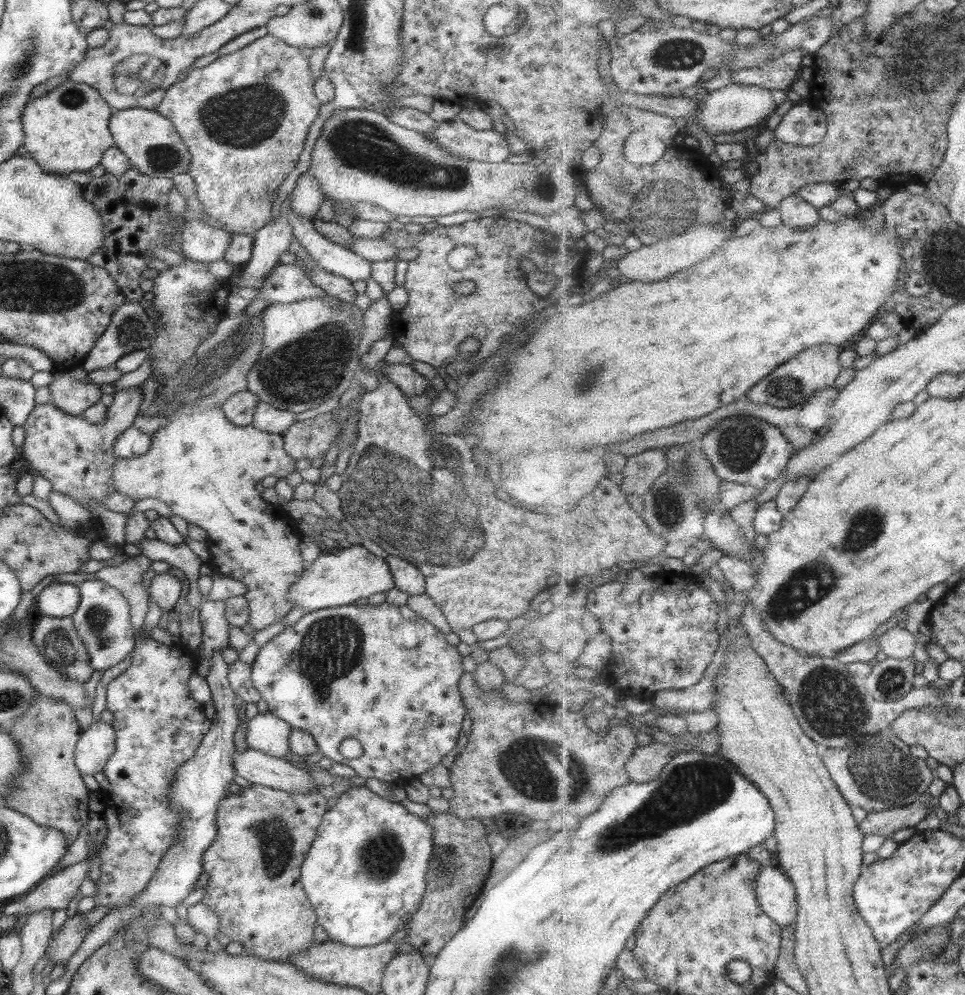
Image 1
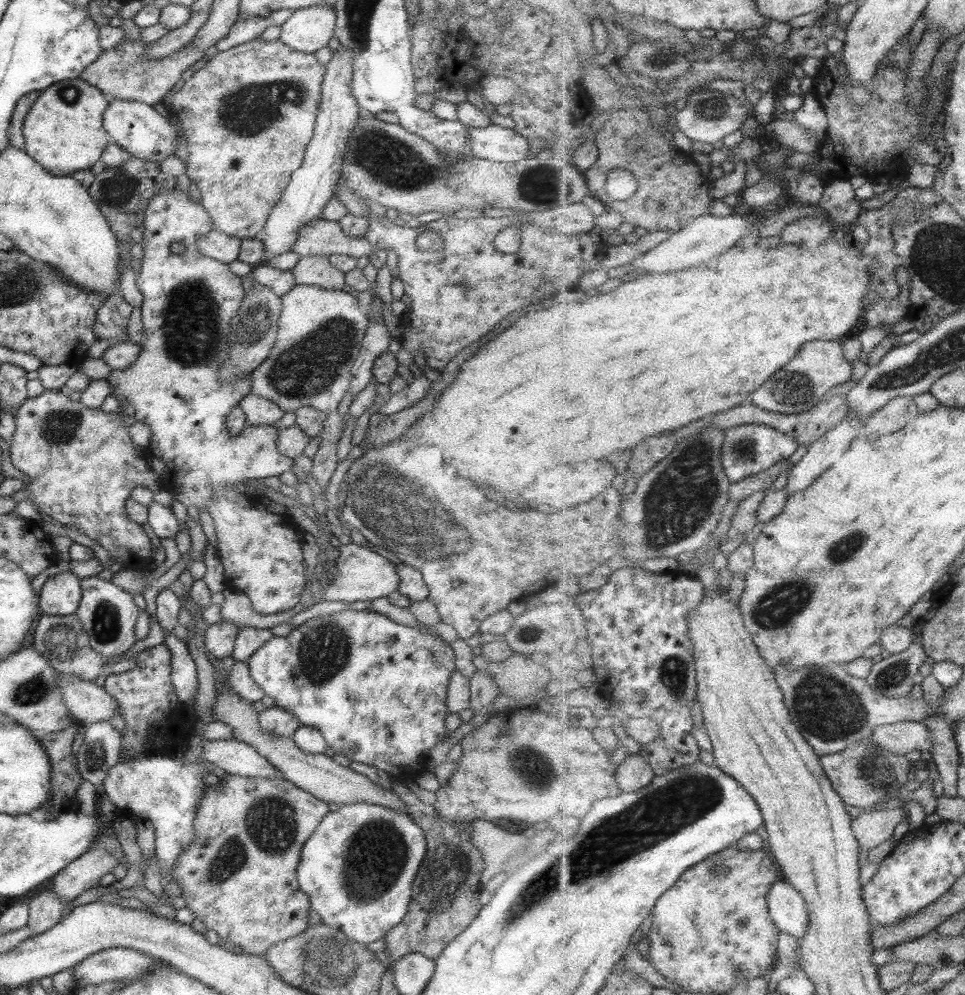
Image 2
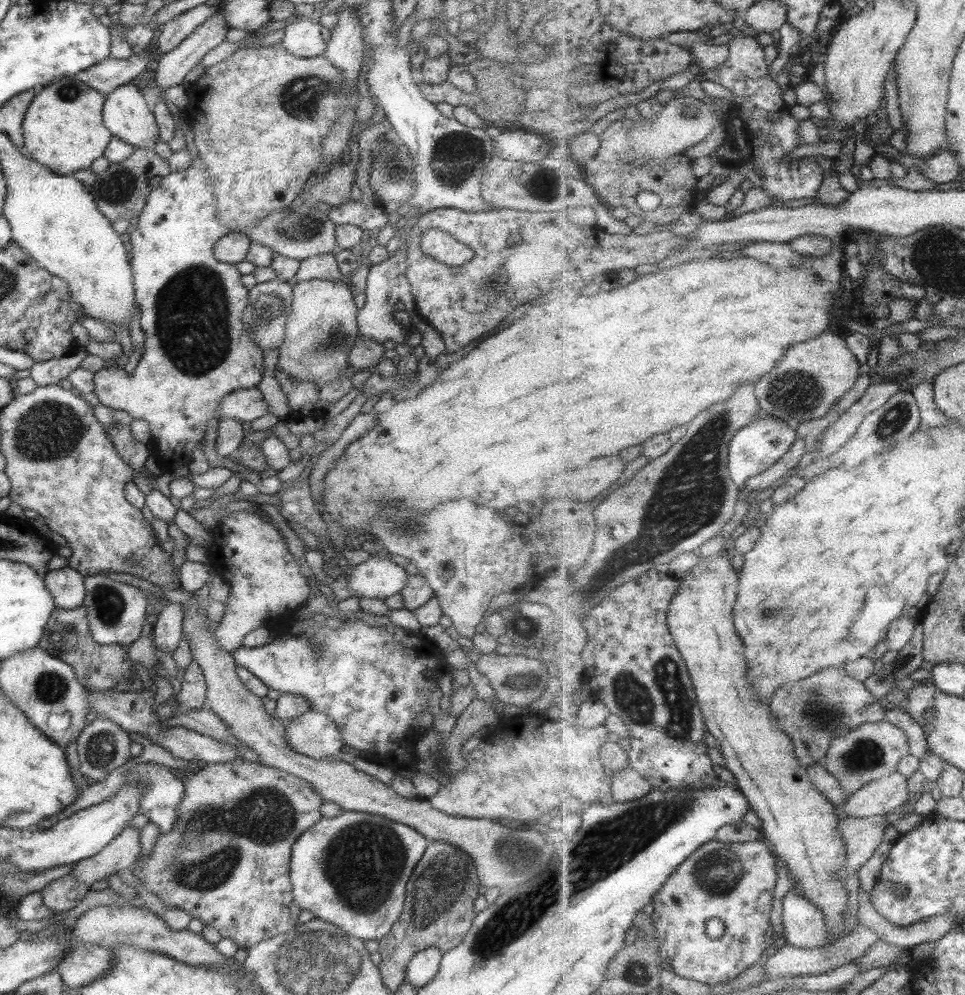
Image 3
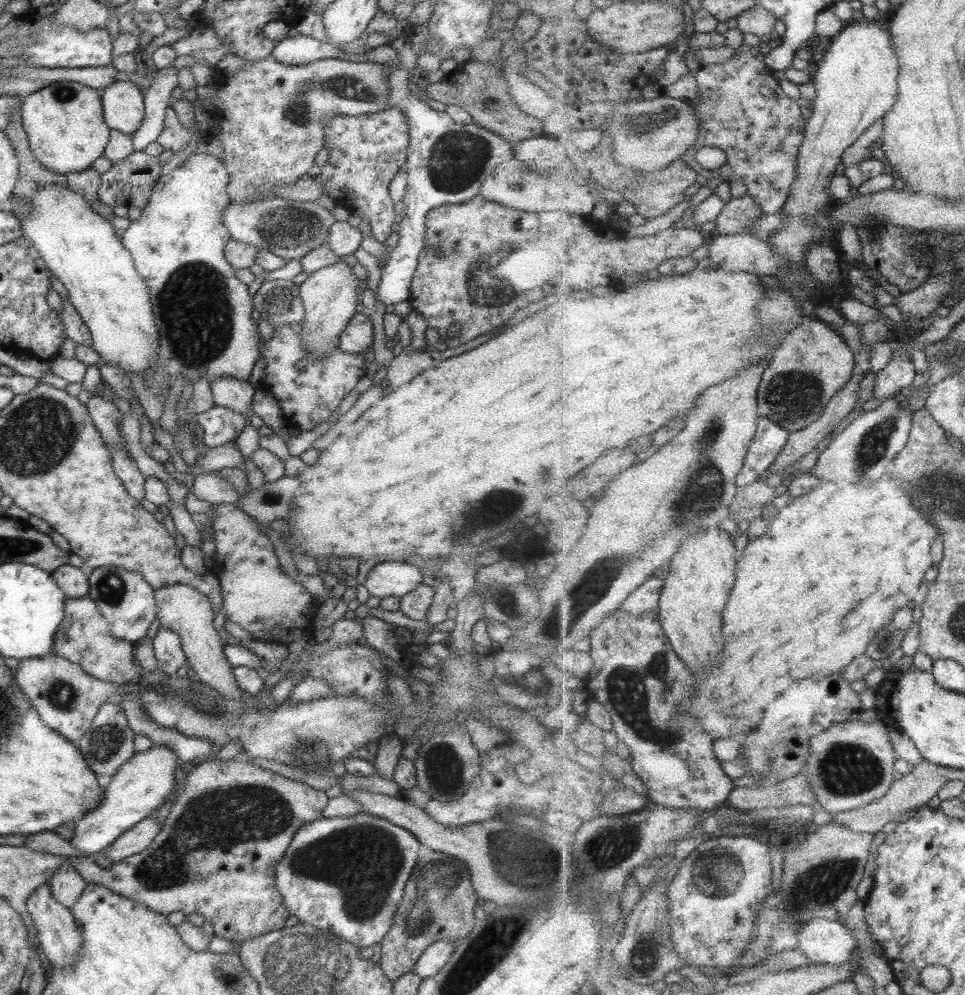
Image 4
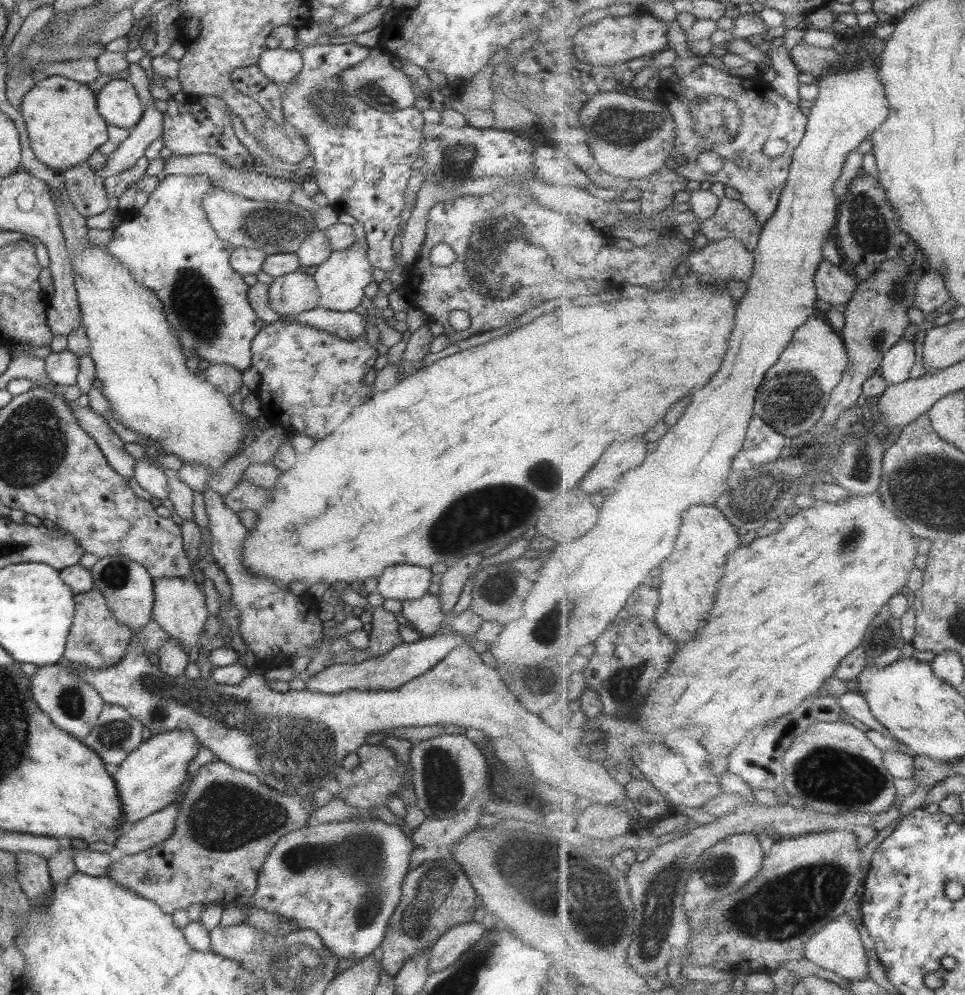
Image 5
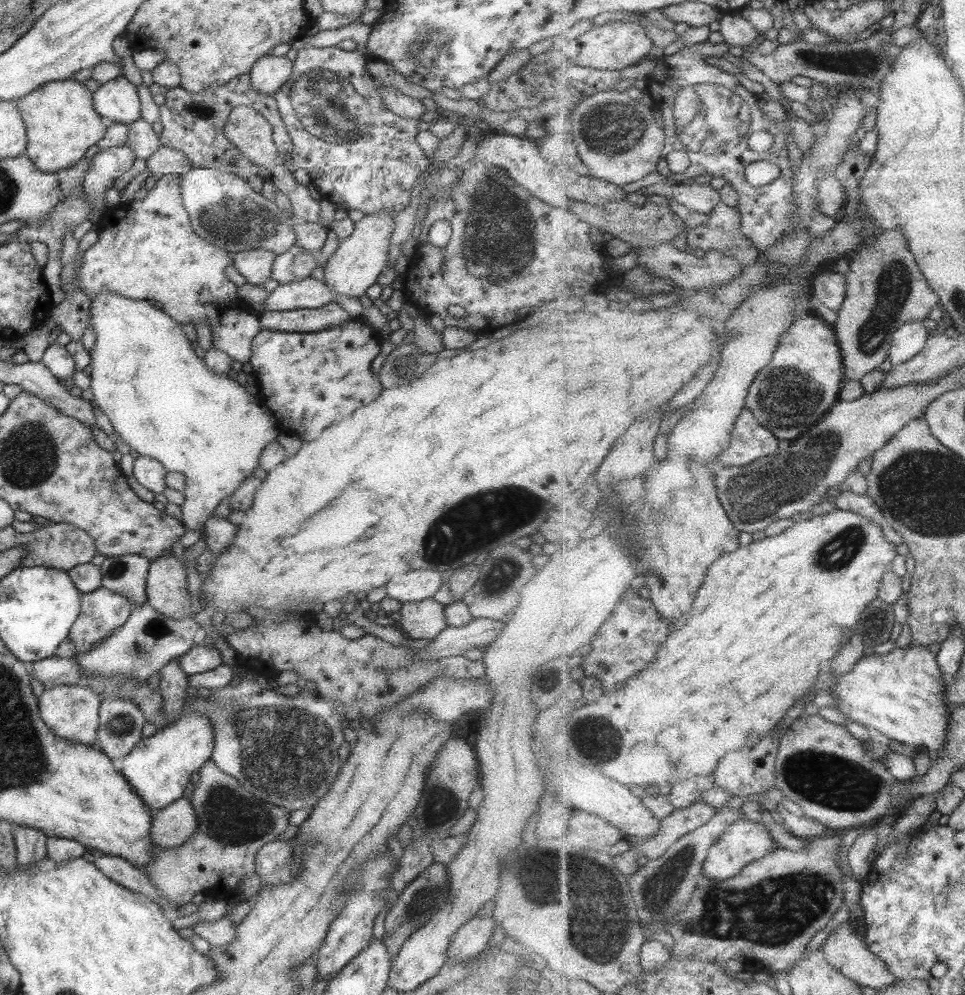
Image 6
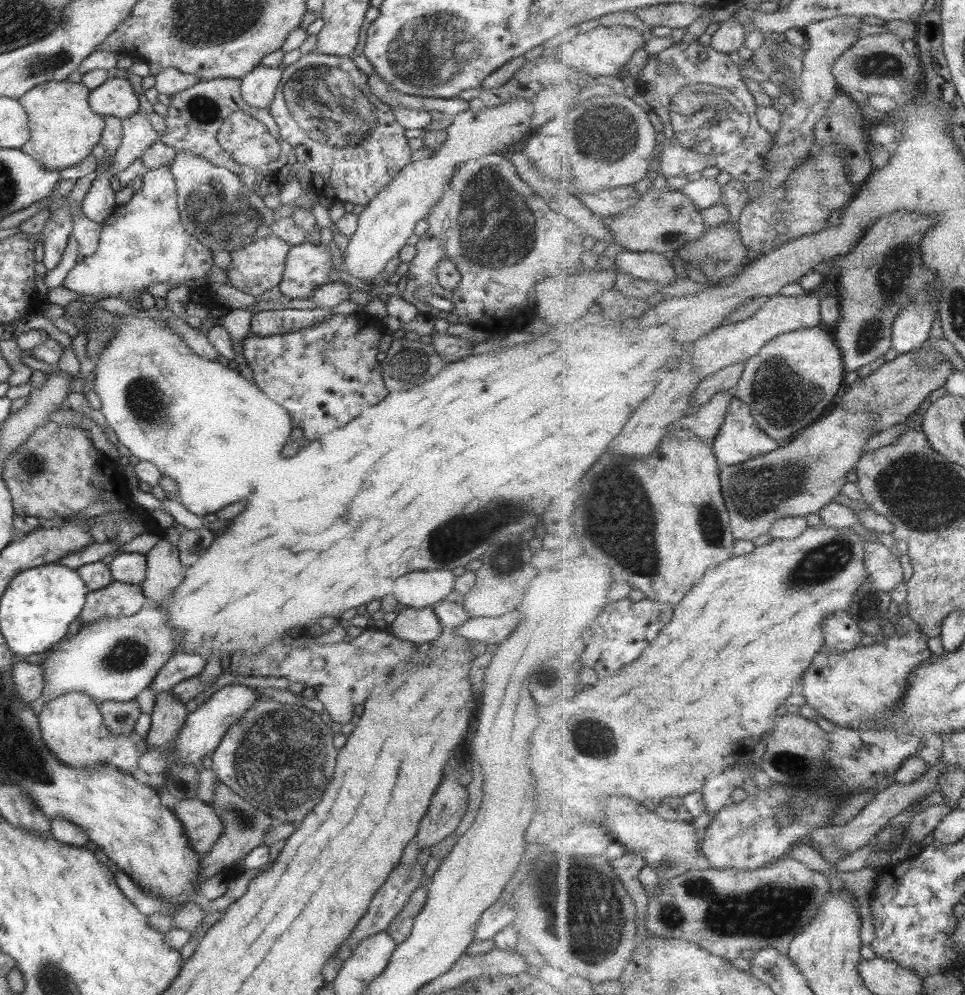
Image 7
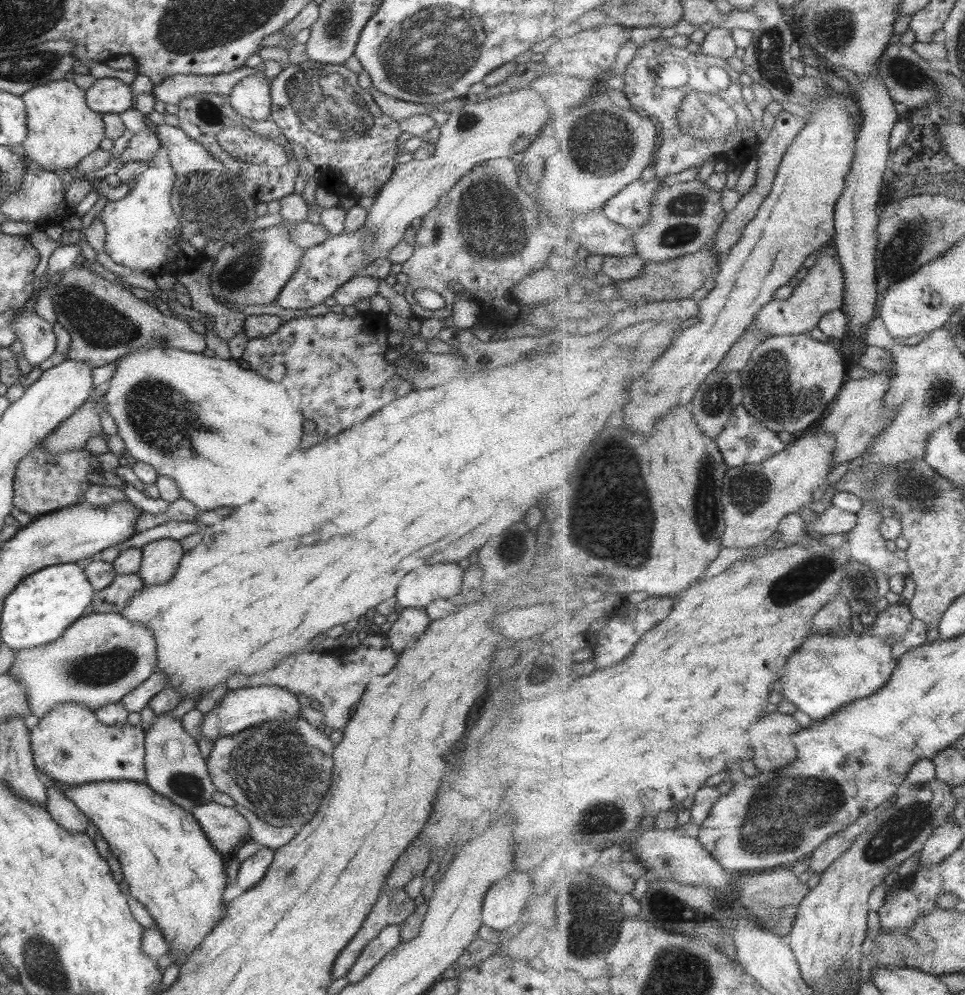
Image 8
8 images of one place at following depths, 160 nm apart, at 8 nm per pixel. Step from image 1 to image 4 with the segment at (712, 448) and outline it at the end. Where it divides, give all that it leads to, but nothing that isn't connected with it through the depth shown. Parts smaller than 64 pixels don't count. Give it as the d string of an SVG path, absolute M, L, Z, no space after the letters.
M761 417L756 436L745 457L744 467L736 476L737 486L744 487L761 479L761 474L776 463L791 433L775 421Z

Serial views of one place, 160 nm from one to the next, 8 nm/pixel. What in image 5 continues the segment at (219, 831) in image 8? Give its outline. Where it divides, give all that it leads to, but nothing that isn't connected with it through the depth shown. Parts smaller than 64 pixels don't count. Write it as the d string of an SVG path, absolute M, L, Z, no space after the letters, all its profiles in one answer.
M172 803L131 824L124 824L123 830L115 840L115 847L126 855L132 855L169 839L173 833L179 804Z

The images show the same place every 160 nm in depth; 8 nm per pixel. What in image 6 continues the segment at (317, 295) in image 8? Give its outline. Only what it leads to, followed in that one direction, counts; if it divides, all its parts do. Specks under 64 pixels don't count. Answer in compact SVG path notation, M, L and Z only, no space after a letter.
M293 244L273 259L271 279L279 285L299 281L309 276L311 270L316 267L316 257L317 254Z

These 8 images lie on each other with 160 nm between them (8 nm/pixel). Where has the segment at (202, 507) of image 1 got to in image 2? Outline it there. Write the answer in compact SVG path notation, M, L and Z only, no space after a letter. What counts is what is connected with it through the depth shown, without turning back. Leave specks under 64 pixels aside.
M174 184L173 188L161 191L159 194L154 194L145 207L142 226L142 241L140 246L142 248L142 259L140 260L139 273L136 274L135 286L141 295L143 296L143 302L141 303L141 323L143 326L143 336L145 339L141 342L141 350L137 359L125 370L113 370L110 369L109 374L104 378L111 386L110 395L114 396L116 400L125 400L127 406L133 408L133 418L137 423L143 423L149 427L151 436L148 446L145 449L144 457L149 461L148 467L155 475L158 476L158 482L163 486L165 490L179 490L179 494L176 495L177 501L181 501L183 506L196 506L197 509L201 506L207 506L207 510L214 522L214 531L216 534L216 551L219 557L219 563L223 568L223 576L225 576L225 582L229 582L233 588L241 590L241 594L248 596L252 609L257 614L275 614L275 612L281 612L282 610L289 610L299 602L301 598L301 592L303 592L305 582L309 581L309 578L305 575L306 564L301 557L302 536L294 528L292 528L292 521L287 514L278 515L277 512L269 511L269 508L265 507L265 504L259 501L258 497L250 496L236 491L223 490L224 487L229 484L242 483L249 478L265 478L267 476L276 476L285 471L290 470L290 466L293 464L292 459L283 456L276 447L277 431L274 426L261 425L249 427L245 426L241 433L237 436L229 436L224 421L228 412L235 407L238 402L250 392L250 375L247 373L233 379L231 381L225 381L222 383L218 381L218 376L211 370L217 369L221 365L221 361L225 361L225 354L227 350L227 340L229 336L229 321L235 317L237 310L244 298L244 291L241 286L241 278L237 274L231 272L226 264L219 263L208 256L203 256L196 248L196 242L198 238L201 238L205 233L211 231L214 228L213 221L210 219L209 214L203 208L201 203L194 202L185 191L180 190L179 187Z

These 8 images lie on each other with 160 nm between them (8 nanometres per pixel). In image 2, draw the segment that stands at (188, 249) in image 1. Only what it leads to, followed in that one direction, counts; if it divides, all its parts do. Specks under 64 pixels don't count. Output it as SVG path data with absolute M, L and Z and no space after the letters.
M213 228L197 239L196 248L203 256L227 265L237 261L240 239Z

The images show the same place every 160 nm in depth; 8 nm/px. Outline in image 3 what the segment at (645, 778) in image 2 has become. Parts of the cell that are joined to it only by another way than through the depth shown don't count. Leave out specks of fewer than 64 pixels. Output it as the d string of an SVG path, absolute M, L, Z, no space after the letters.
M631 764L627 769L612 773L611 786L614 803L632 802L649 795L654 786L645 779Z

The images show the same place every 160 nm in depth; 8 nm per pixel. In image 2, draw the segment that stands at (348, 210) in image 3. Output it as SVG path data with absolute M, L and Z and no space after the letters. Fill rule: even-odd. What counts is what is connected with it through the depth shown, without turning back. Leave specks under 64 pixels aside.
M511 212L505 216L491 217L487 214L475 218L459 219L452 217L452 214L445 214L443 217L426 221L417 228L406 229L404 226L394 227L391 221L385 216L375 217L375 214L367 214L368 223L365 232L362 234L365 240L374 248L388 251L393 249L397 255L395 266L396 276L403 283L404 297L408 298L407 308L403 312L401 320L401 336L399 337L407 352L421 351L425 355L426 365L431 369L441 372L451 361L457 352L460 352L471 342L479 340L485 336L493 326L505 318L509 312L537 304L543 298L565 298L578 295L578 287L581 278L589 271L597 270L603 266L603 261L607 258L609 244L602 241L598 234L577 233L561 234L552 233L542 229L532 222L524 223L524 212ZM511 225L524 225L524 233L520 243L520 249L513 254L505 254L494 249L495 235L505 227ZM422 231L435 231L443 239L444 246L440 250L419 250L414 241L416 236ZM493 276L529 276L525 278L525 286L515 286L513 282L517 278L493 278Z

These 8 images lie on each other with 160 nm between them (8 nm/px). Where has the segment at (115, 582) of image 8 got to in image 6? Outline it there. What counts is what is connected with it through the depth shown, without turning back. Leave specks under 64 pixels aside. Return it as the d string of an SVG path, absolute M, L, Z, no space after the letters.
M103 587L81 593L80 613L68 630L68 638L74 644L75 654L89 650L95 643L100 643L104 636L110 635L112 630L119 628L131 614L132 607L129 599Z

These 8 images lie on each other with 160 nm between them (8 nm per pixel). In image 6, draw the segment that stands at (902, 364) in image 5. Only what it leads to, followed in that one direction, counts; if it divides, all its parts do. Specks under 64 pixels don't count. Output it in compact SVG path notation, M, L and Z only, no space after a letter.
M923 322L903 324L892 338L889 360L892 366L907 364L923 351L930 334Z

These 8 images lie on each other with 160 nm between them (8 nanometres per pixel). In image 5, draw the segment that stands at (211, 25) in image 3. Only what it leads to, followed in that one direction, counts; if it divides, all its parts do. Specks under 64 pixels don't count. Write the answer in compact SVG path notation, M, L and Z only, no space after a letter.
M154 102L151 106L147 106L129 136L104 156L104 165L99 170L94 170L96 176L103 180L107 176L115 176L131 168L135 161L143 156L145 147L152 140L160 138L162 118L163 115L155 109Z

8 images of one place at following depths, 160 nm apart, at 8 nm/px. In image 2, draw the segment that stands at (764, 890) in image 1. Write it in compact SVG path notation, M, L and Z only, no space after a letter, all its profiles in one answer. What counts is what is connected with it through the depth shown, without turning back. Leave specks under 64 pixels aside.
M781 878L769 891L768 906L770 916L776 921L780 932L796 936L801 944L810 923L808 905L801 892Z

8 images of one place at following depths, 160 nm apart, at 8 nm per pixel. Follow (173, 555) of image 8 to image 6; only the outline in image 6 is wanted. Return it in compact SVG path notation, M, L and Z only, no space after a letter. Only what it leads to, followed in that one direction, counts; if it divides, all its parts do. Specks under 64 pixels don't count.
M173 555L149 563L145 579L145 602L165 616L180 619L192 615L184 608L186 569Z

